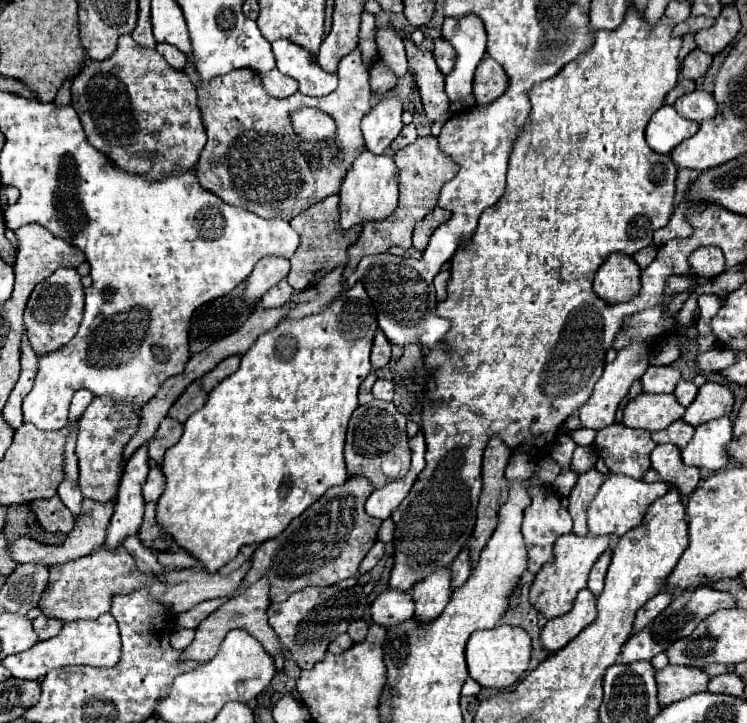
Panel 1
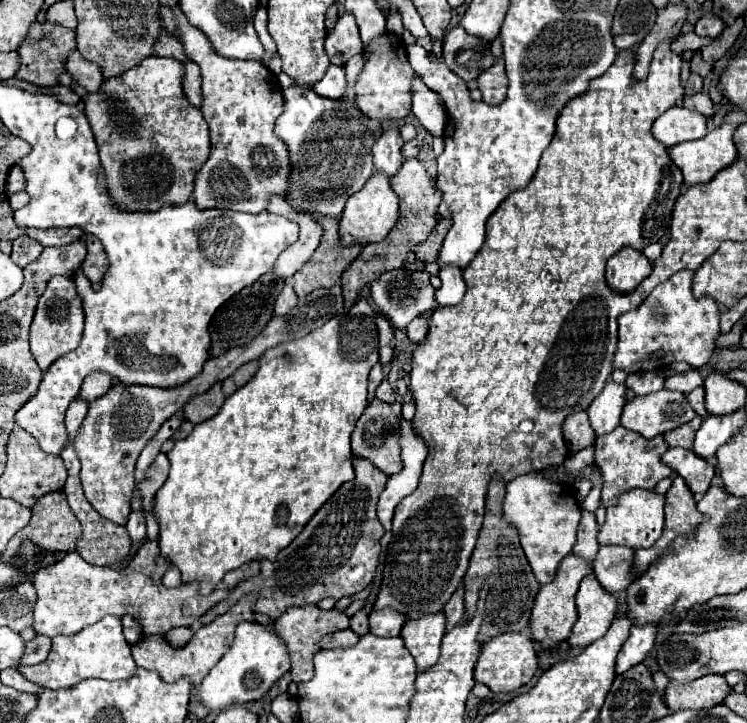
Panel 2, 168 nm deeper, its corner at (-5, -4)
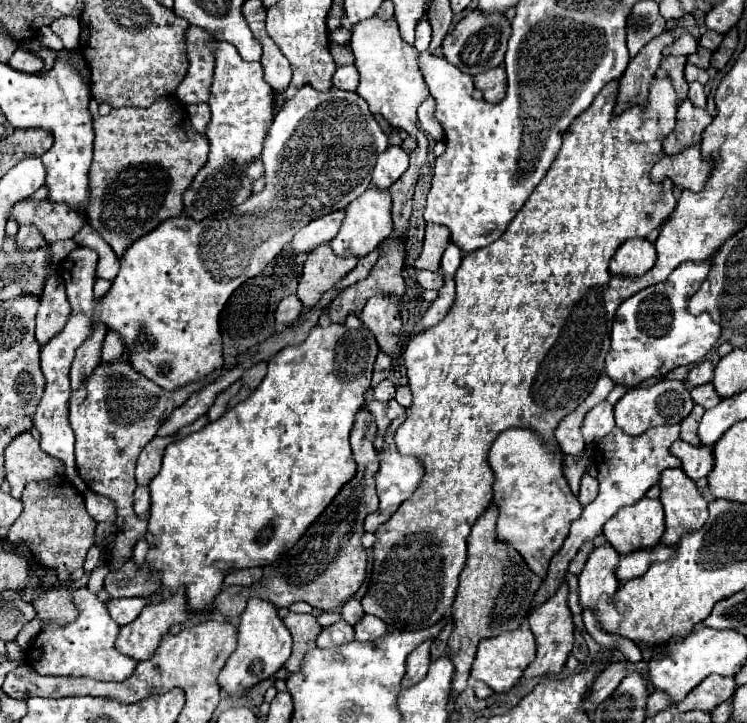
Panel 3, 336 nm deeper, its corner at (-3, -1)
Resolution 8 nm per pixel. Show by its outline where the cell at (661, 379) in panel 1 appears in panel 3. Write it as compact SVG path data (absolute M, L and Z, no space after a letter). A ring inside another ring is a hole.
M701 361L699 365L693 365L687 373L687 379L685 383L691 383L691 385L705 385L709 383L713 377L713 363L711 361Z

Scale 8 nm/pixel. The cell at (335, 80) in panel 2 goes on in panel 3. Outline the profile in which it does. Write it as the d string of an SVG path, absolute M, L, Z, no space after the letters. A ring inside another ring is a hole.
M349 65L349 67L337 67L337 71L333 73L331 81L333 81L335 89L355 91L357 83L359 83L359 75L357 75L357 69L353 65Z

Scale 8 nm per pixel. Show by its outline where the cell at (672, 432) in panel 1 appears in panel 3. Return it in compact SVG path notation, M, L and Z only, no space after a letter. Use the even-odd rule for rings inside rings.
M695 405L693 411L689 413L689 417L681 421L681 439L683 439L683 441L687 441L687 443L691 443L691 445L699 445L697 427L699 427L699 421L701 421L703 413L705 413L705 409L699 407L699 405Z

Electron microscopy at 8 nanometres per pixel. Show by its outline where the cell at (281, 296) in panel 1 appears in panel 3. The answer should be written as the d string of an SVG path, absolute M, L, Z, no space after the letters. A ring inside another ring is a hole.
M289 295L289 297L283 297L275 309L275 321L279 325L285 325L285 323L293 323L293 319L297 319L297 315L301 313L303 305L301 301L295 297L295 295Z

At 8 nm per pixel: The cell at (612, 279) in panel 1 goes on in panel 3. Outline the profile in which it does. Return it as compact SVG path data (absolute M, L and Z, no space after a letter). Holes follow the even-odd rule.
M627 239L613 259L609 273L615 277L641 277L655 265L655 247L647 239Z

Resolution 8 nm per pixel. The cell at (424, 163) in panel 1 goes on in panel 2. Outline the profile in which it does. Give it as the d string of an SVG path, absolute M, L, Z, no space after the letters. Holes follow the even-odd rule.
M409 158L403 162L401 170L391 178L391 188L395 190L395 194L401 198L401 216L397 220L397 224L393 226L393 230L389 232L389 236L383 242L377 244L367 244L363 248L363 252L349 264L349 268L345 270L345 274L341 276L341 288L343 288L343 298L345 298L345 312L357 302L359 292L369 286L371 282L375 282L375 278L387 270L395 270L395 268L403 268L403 264L409 260L411 256L411 248L417 246L419 242L423 242L431 230L437 224L437 206L441 202L441 192L437 190L435 182L431 182L429 174L425 172L423 164L417 158Z

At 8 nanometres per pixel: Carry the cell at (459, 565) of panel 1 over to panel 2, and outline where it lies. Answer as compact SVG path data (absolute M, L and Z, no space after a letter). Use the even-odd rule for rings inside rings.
M463 584L451 596L451 600L445 604L443 612L445 612L445 618L447 618L447 630L455 628L459 624L459 620L463 620L463 614L465 614L465 606L463 606Z

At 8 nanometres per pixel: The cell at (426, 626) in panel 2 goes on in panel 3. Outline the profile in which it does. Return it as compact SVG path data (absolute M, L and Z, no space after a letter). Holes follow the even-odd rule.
M425 639L417 649L413 649L407 655L407 673L403 677L403 687L409 687L409 683L417 683L427 675L429 663L431 663L431 643L433 639Z

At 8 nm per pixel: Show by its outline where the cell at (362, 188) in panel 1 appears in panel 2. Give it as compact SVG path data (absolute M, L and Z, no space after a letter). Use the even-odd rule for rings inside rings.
M375 172L367 180L367 184L347 200L347 206L339 220L339 236L341 238L351 236L353 244L367 246L371 242L383 240L395 226L397 218L399 218L399 196L391 190L389 178L385 178L381 172Z

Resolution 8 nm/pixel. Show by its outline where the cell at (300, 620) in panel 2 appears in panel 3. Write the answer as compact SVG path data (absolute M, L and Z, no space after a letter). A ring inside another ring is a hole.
M287 613L283 617L283 623L291 631L291 637L293 637L293 653L289 661L285 663L285 669L289 673L297 673L301 669L305 653L311 647L315 647L315 639L323 627L317 623L313 615L305 615L305 613Z

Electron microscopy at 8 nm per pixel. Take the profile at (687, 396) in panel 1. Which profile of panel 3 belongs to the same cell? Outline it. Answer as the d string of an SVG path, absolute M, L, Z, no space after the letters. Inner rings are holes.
M711 383L693 387L693 389L691 389L691 399L693 399L697 405L701 405L703 409L711 409L711 407L715 407L715 405L719 403L717 393L713 391L713 385L711 385Z

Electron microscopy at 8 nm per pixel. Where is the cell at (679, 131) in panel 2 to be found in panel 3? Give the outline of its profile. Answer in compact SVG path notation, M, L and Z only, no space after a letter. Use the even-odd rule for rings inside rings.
M687 99L677 107L677 125L663 139L663 151L673 155L673 151L681 151L689 143L699 143L703 129L713 121L713 117L699 107L693 107Z

